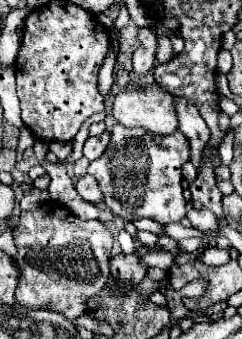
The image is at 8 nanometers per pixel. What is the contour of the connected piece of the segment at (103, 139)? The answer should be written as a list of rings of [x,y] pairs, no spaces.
[[[104,131],[98,137],[88,137],[84,143],[84,157],[88,157],[90,161],[98,159],[106,151],[108,143],[110,143],[110,131]]]

